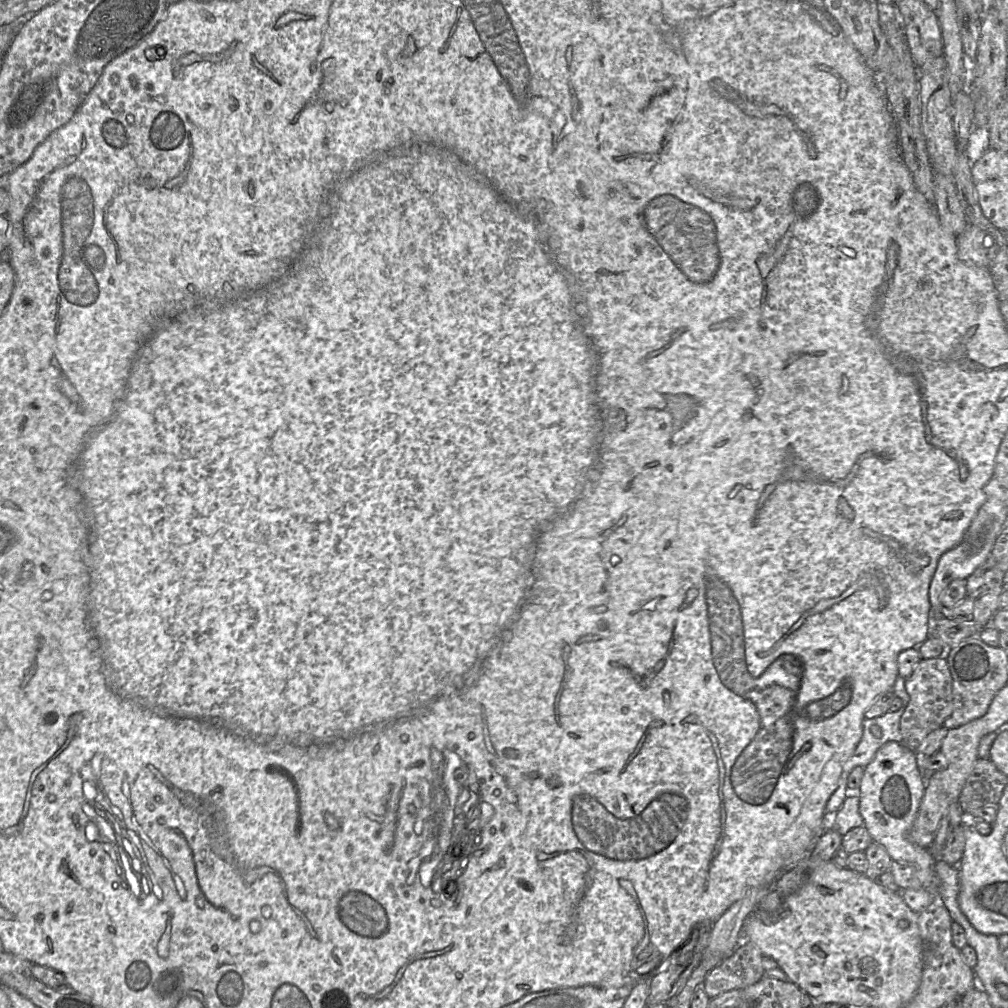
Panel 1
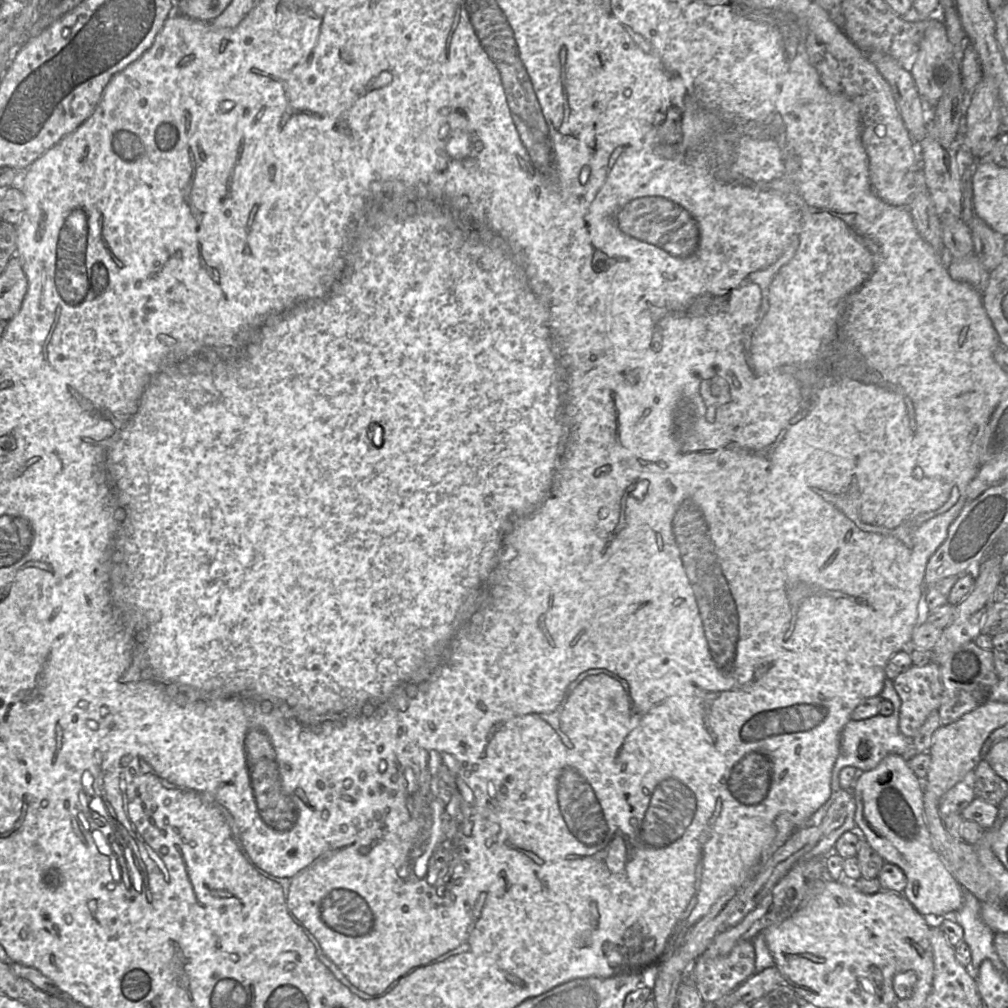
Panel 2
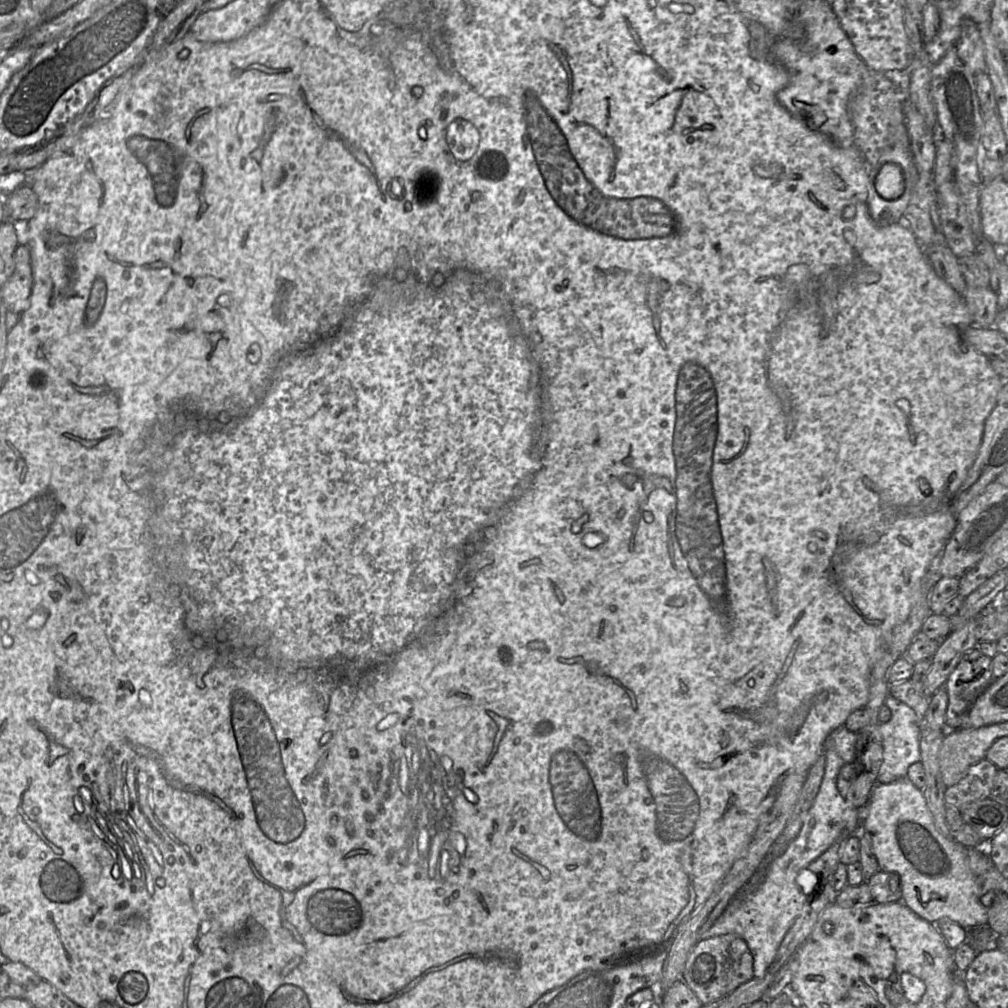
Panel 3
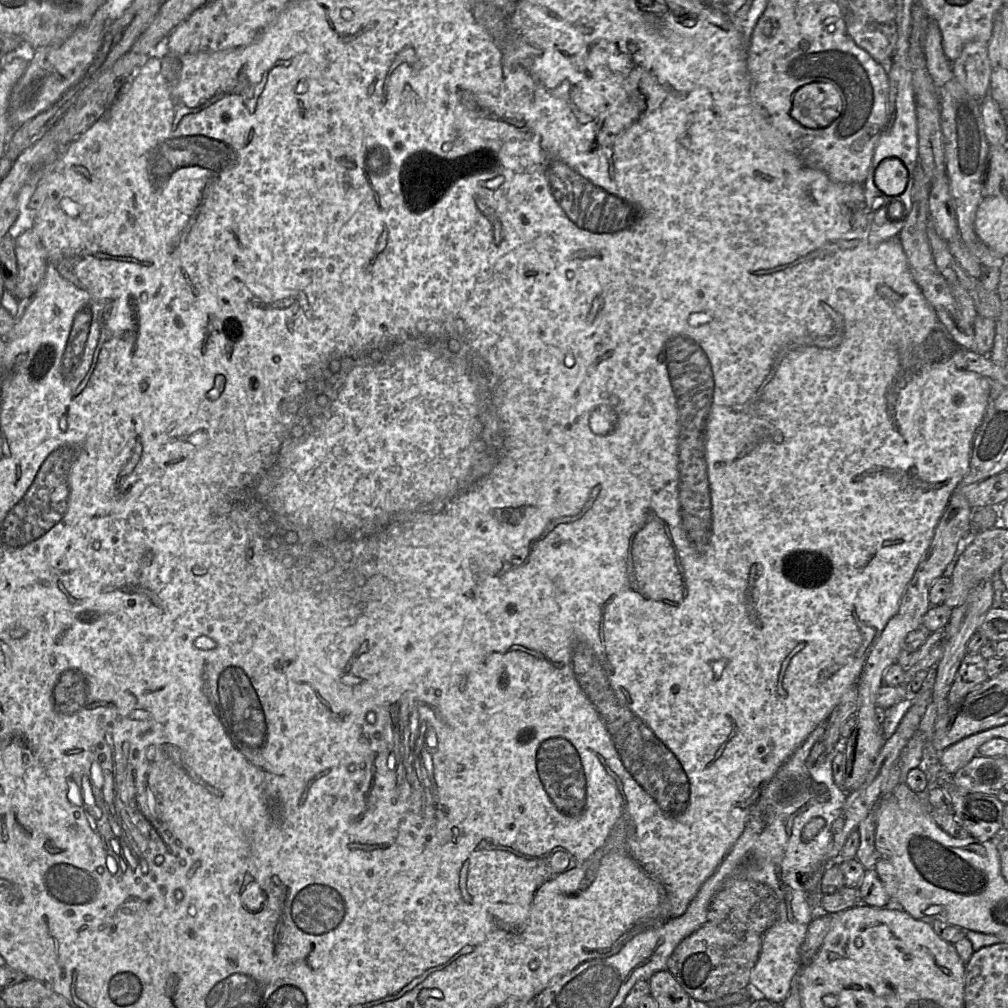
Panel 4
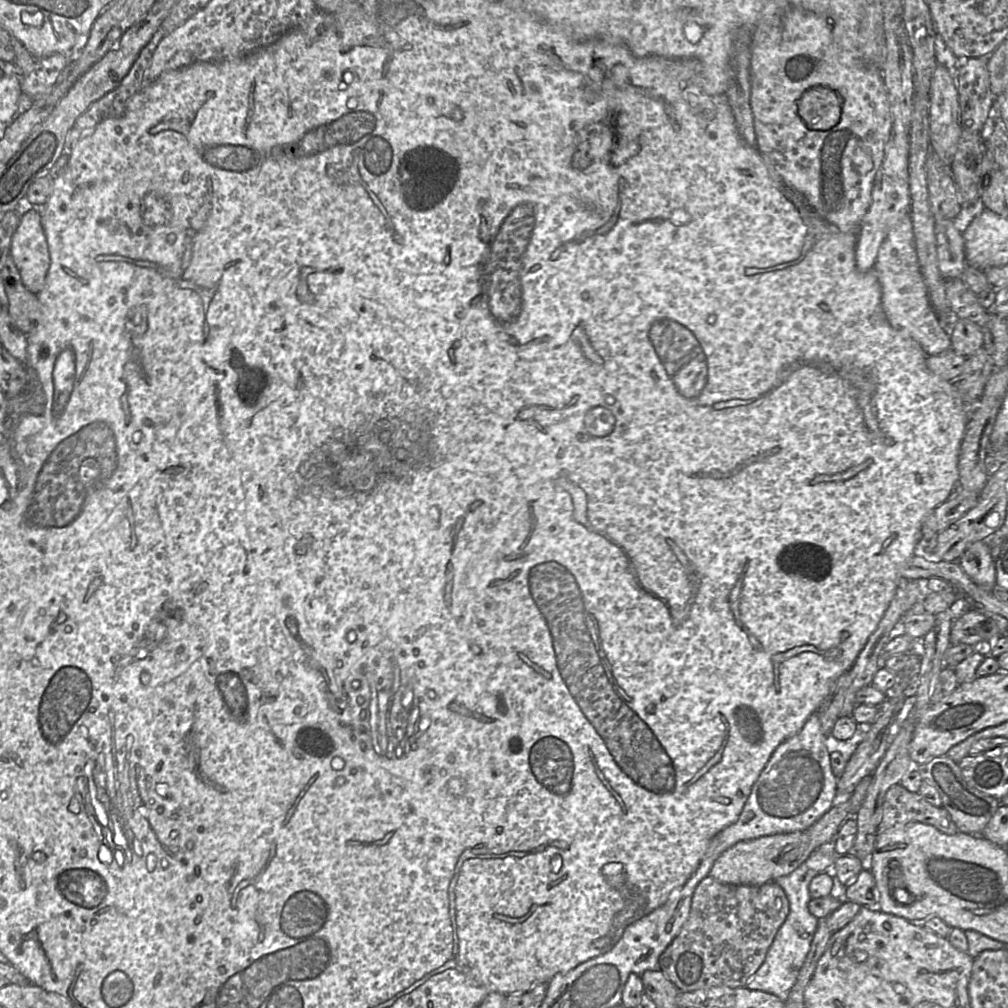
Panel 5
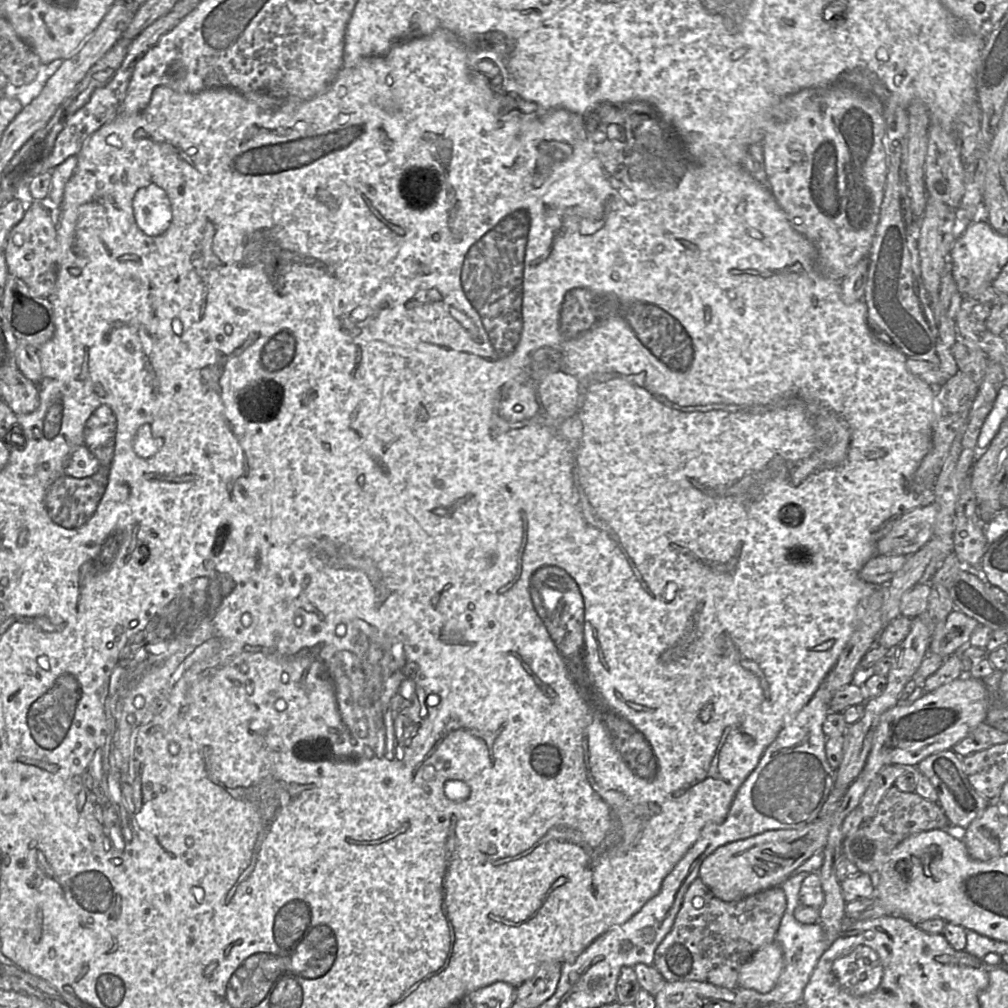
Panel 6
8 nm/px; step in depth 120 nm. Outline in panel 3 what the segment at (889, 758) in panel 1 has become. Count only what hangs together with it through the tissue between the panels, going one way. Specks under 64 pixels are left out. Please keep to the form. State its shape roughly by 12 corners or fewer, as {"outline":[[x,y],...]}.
{"outline":[[908,777],[862,811],[879,870],[934,924],[988,927],[968,847]]}

